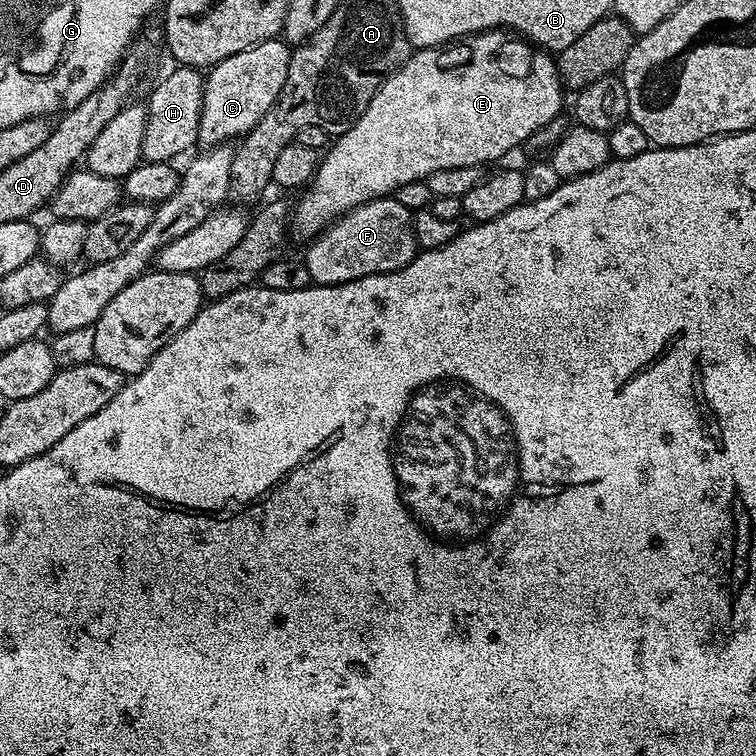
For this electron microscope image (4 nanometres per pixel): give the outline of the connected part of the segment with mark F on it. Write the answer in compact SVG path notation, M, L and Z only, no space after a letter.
M381 198L359 204L353 212L341 216L307 245L302 253L313 285L345 284L370 274L402 270L418 255L412 218L414 212L395 198Z

